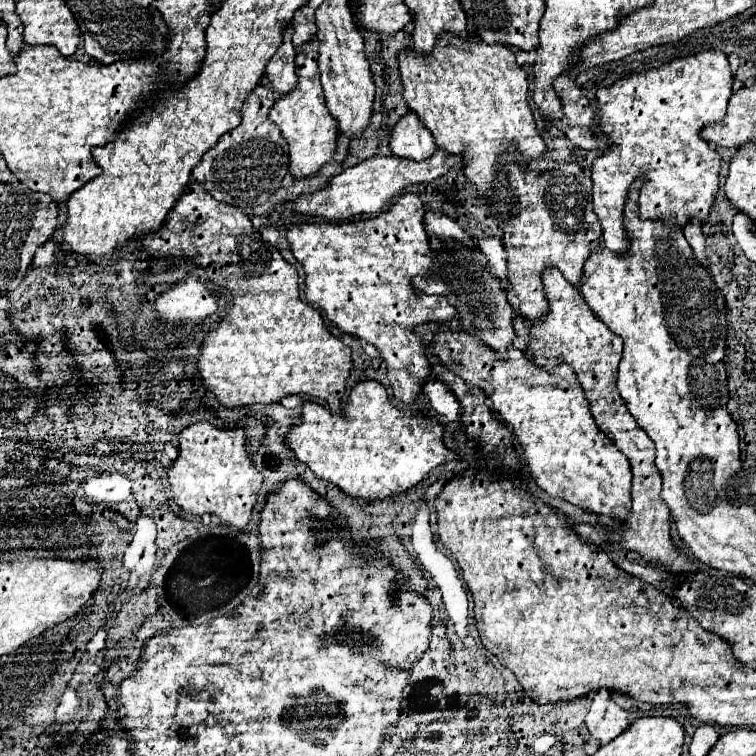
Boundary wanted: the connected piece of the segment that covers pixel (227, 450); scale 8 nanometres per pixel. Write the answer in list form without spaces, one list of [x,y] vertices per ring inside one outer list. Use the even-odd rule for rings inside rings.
[[[196,422],[179,434],[179,456],[169,468],[169,484],[177,506],[189,514],[217,514],[225,524],[245,528],[261,488],[261,474],[245,452],[245,432],[219,430],[209,422]]]

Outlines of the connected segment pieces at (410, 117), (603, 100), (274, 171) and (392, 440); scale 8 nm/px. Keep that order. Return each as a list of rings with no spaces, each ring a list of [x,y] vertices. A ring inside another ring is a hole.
[[[409,112],[395,124],[389,148],[395,156],[425,160],[433,154],[435,144],[433,144],[433,134],[421,124],[421,118],[415,112]]]
[[[705,50],[691,56],[681,56],[641,74],[631,74],[597,92],[597,108],[601,118],[599,128],[609,138],[609,146],[601,156],[595,158],[591,166],[593,210],[603,228],[603,244],[609,250],[623,254],[625,248],[629,248],[629,238],[623,228],[623,204],[629,184],[639,176],[647,178],[639,198],[643,220],[673,218],[679,226],[685,226],[691,218],[707,220],[719,186],[719,154],[711,150],[709,144],[701,138],[701,128],[713,120],[723,120],[731,96],[731,86],[733,74],[727,62],[727,54],[721,50]]]
[[[259,84],[245,98],[241,108],[241,124],[223,134],[215,148],[211,148],[203,160],[193,168],[193,178],[205,184],[205,190],[219,202],[251,210],[269,200],[273,192],[281,188],[281,180],[289,170],[289,150],[277,124],[267,114],[275,102],[271,88]]]
[[[375,380],[359,382],[343,412],[331,412],[315,402],[305,402],[301,424],[285,434],[285,444],[305,462],[315,476],[333,482],[353,498],[387,498],[417,486],[439,464],[455,458],[443,446],[441,424],[407,416],[389,402],[387,390]]]

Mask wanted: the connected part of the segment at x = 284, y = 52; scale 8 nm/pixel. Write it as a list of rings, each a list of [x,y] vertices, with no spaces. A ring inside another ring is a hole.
[[[285,26],[283,30],[283,44],[279,46],[279,50],[273,54],[273,58],[267,64],[265,76],[271,84],[271,88],[279,94],[287,94],[295,88],[297,84],[297,74],[295,74],[295,48],[291,44],[291,36],[293,36],[293,28]]]

